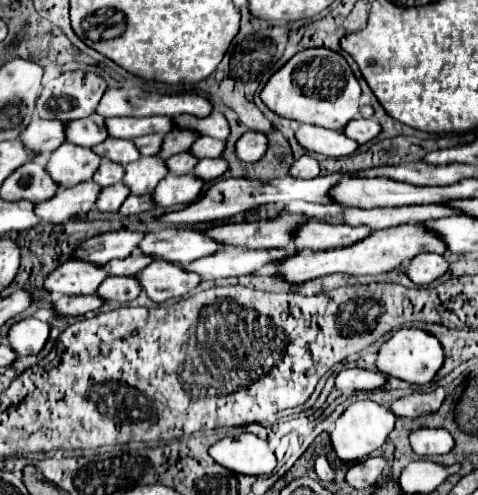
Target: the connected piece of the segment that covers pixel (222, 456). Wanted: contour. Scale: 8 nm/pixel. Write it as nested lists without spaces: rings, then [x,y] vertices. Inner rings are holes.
[[[239,434],[223,438],[209,448],[209,456],[229,468],[231,472],[247,476],[271,474],[275,468],[275,454],[269,444],[255,434]]]

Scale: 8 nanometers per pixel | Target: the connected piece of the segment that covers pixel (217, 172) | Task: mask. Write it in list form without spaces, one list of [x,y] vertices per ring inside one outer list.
[[[205,158],[205,160],[199,160],[197,162],[197,168],[193,170],[197,176],[201,176],[201,180],[205,182],[211,182],[215,178],[219,178],[223,172],[227,170],[227,162],[221,160],[221,158]]]

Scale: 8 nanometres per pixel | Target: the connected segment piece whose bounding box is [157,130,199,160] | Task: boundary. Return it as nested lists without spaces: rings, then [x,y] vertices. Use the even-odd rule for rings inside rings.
[[[173,130],[173,132],[167,132],[165,138],[163,138],[163,144],[161,144],[161,160],[173,156],[173,154],[179,154],[179,152],[187,152],[189,146],[197,140],[199,136],[191,130]]]

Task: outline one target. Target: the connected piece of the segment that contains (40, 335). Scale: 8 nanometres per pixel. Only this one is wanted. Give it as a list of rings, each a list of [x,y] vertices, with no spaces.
[[[37,318],[15,322],[7,332],[7,342],[15,354],[39,354],[49,338],[49,324]]]

